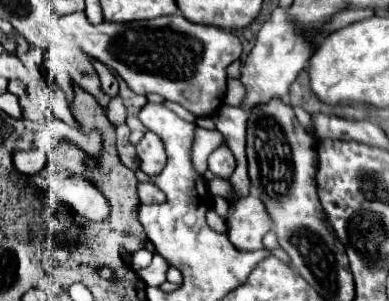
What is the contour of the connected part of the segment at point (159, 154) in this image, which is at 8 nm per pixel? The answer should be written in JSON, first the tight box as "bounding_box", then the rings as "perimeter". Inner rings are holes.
{"bounding_box":[137,131,167,177],"perimeter":[[[147,131],[145,137],[139,141],[137,155],[141,159],[141,171],[147,177],[157,177],[157,173],[161,173],[161,169],[165,167],[165,161],[167,161],[163,141],[151,131]]]}

